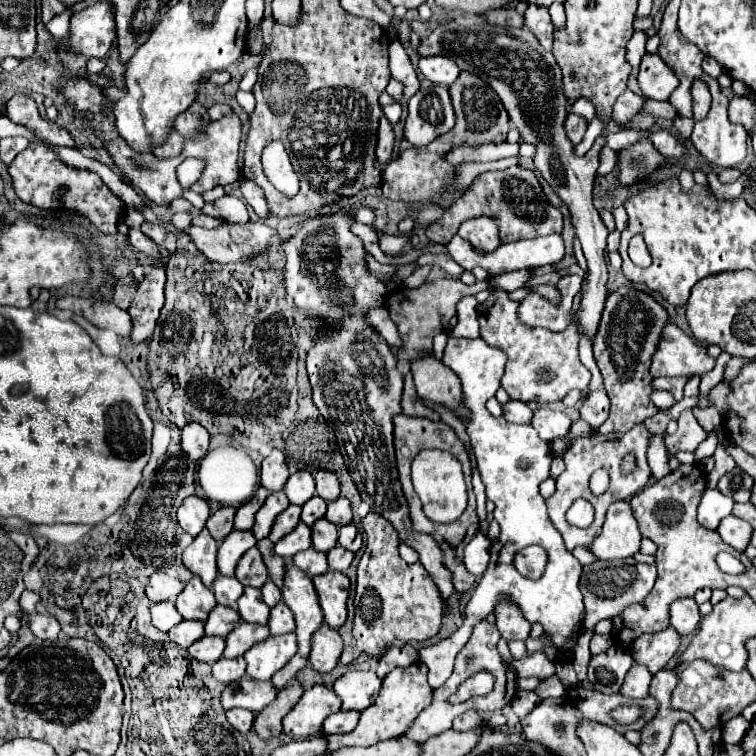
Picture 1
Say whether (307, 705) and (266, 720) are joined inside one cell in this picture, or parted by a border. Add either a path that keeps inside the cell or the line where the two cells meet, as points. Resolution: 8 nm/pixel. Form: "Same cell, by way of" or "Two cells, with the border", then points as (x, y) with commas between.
Two cells, with the border (283, 735), (283, 719), (298, 703), (305, 689)

